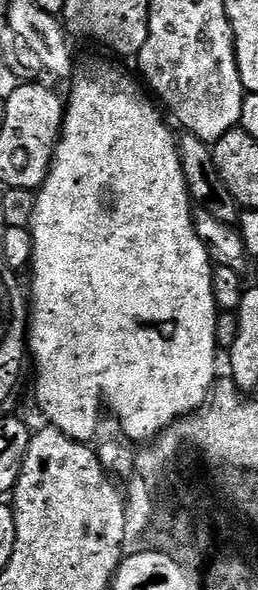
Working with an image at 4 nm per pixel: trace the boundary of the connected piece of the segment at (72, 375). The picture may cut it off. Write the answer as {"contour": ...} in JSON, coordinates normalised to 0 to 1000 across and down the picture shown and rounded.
{"contour":[[[368,103],[302,119],[298,129],[271,139],[275,166],[264,163],[252,171],[244,220],[213,251],[213,268],[198,273],[182,302],[136,329],[140,347],[112,383],[128,412],[112,451],[112,605],[136,610],[136,673],[209,725],[287,747],[326,751],[368,747],[399,680],[446,698],[477,725],[473,739],[492,747],[585,751],[694,708],[775,698],[802,686],[841,647],[833,603],[857,598],[841,581],[841,547],[857,525],[826,500],[826,444],[795,425],[795,412],[764,405],[748,342],[740,325],[725,322],[682,227],[663,227],[659,215],[632,207],[636,193],[601,186],[605,173],[527,137],[469,112],[426,110],[415,103]]]}

